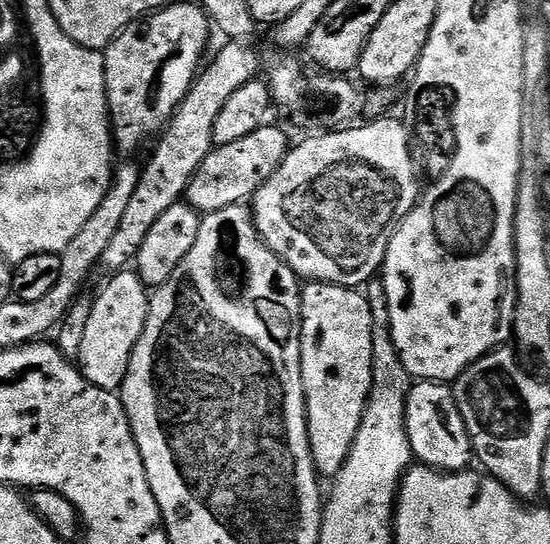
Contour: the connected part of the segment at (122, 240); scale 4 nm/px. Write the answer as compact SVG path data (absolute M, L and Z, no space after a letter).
M230 41L229 43L226 43L226 46L223 47L222 50L219 51L218 54L215 55L214 58L211 56L209 58L208 64L199 72L198 76L194 79L194 85L190 90L188 91L188 95L182 102L180 103L180 107L175 111L173 117L170 118L170 124L166 126L164 132L161 134L161 137L159 138L159 143L154 155L151 157L150 162L147 163L146 169L145 165L144 168L139 172L138 175L138 182L136 183L136 195L132 195L132 200L128 203L128 208L126 208L125 214L122 217L122 220L120 222L120 227L116 231L116 235L112 238L112 243L108 243L108 251L104 251L104 255L102 256L100 265L101 268L104 270L107 269L107 274L113 275L115 273L121 273L123 270L127 268L126 265L135 260L137 258L138 252L140 251L140 247L144 243L145 237L148 236L148 231L153 227L156 223L156 219L160 219L160 215L164 215L164 211L168 211L168 207L172 207L173 205L179 204L185 198L186 195L186 188L188 187L188 183L192 179L192 175L196 175L196 171L200 167L200 163L204 163L204 159L208 159L208 155L210 152L212 152L215 149L214 140L212 139L212 127L216 127L216 115L220 115L221 108L224 107L224 103L228 103L228 98L233 94L233 92L237 91L239 87L244 87L244 83L248 83L249 81L255 80L259 76L260 73L260 61L258 65L258 53L256 50L253 49L252 46L250 46L250 43L243 43L241 41Z

